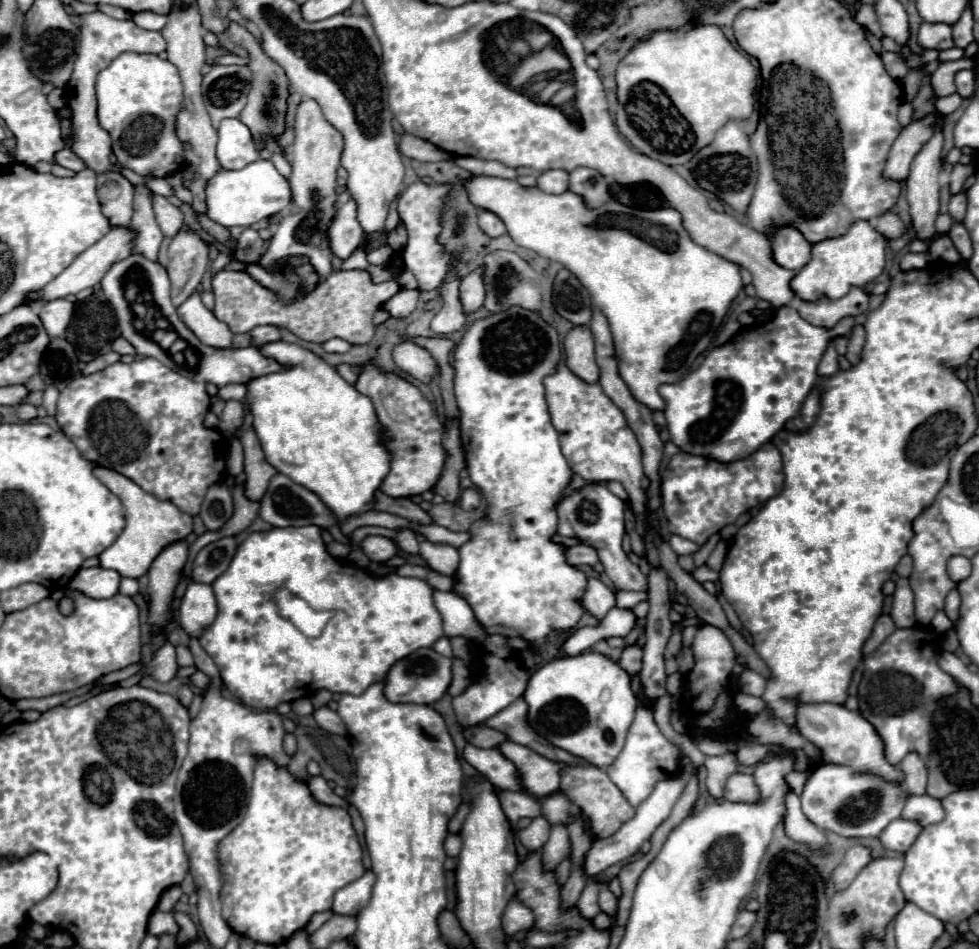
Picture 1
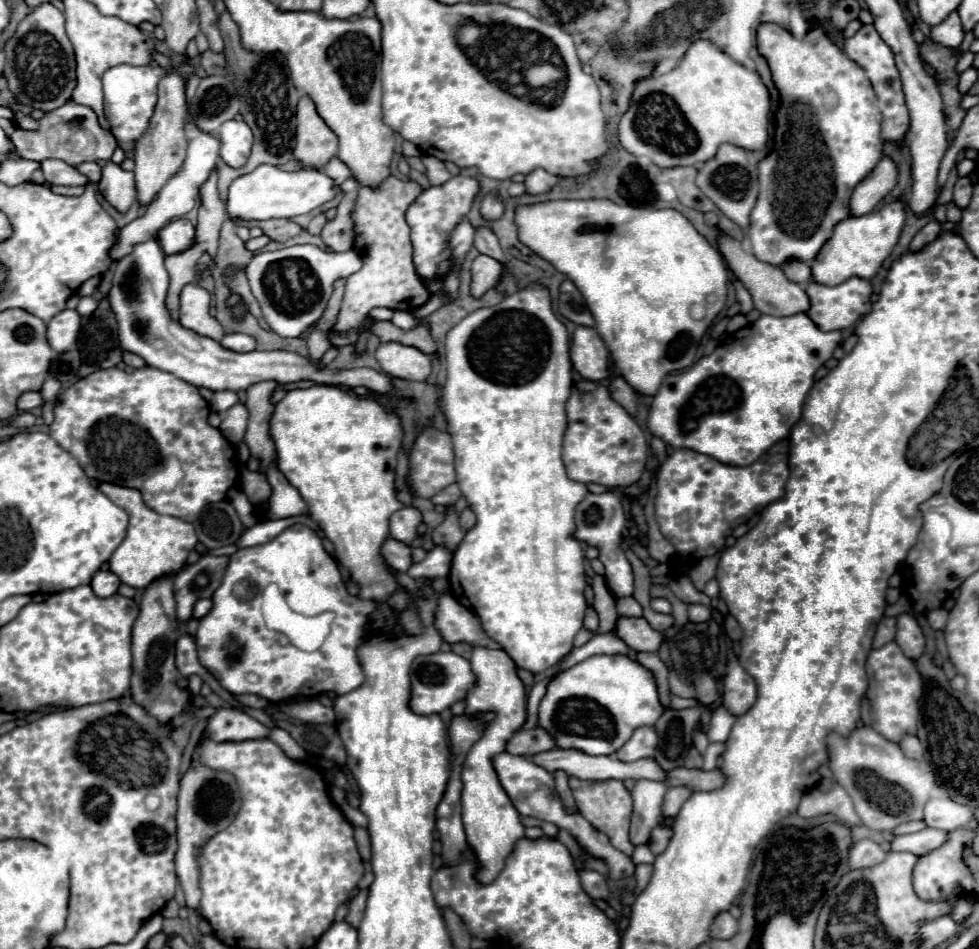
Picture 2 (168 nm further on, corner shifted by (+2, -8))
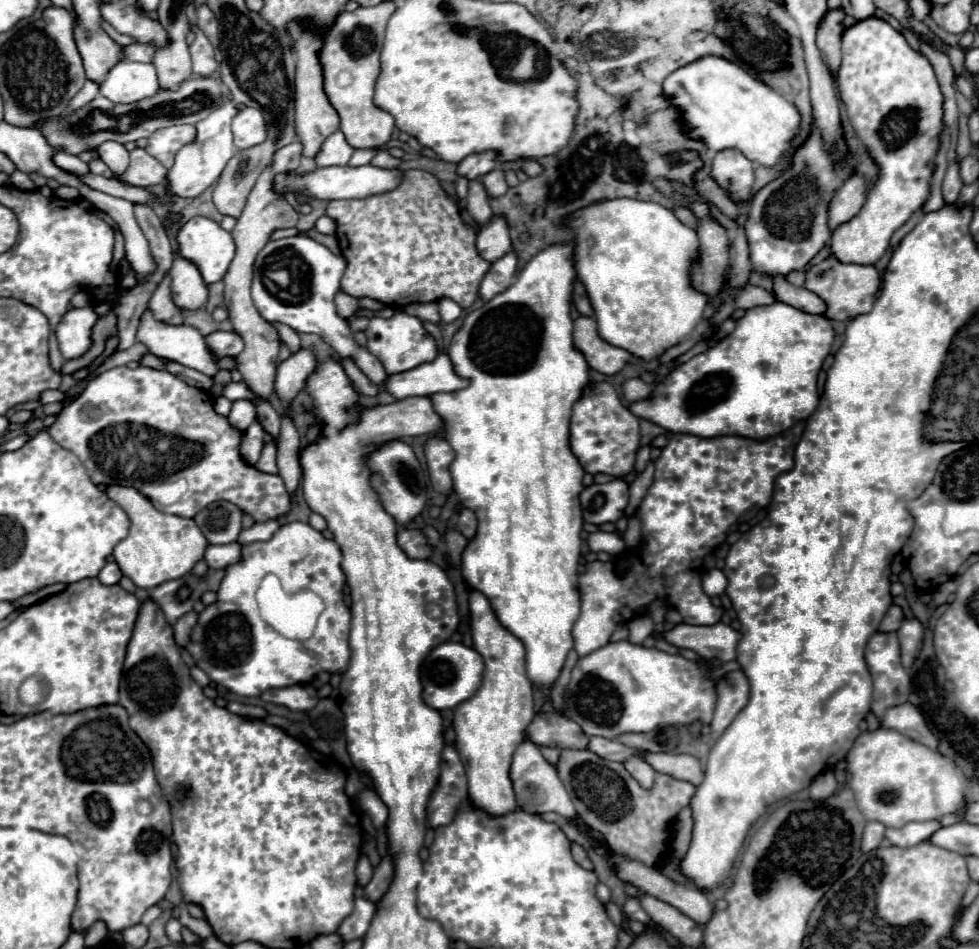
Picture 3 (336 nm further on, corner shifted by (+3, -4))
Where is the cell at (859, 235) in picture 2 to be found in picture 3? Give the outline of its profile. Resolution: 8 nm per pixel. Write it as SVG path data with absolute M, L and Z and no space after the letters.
M869 17L843 31L843 63L839 69L839 93L845 115L857 139L879 169L877 183L867 193L861 211L835 229L831 239L833 257L843 263L873 265L889 247L891 235L929 197L929 181L935 171L933 157L943 133L943 93L933 65L913 51L903 33L887 21Z

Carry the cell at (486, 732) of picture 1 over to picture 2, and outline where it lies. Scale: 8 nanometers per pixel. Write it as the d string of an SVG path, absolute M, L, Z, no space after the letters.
M536 727L532 731L518 731L512 735L512 739L506 743L506 751L512 755L534 755L540 751L548 751L552 749L552 737L548 737L548 733L544 733L544 729Z

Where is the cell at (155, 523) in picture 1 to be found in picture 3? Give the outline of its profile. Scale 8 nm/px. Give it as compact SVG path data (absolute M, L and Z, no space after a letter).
M111 485L107 487L107 495L129 515L131 521L129 535L117 543L117 547L113 549L113 557L121 567L123 575L129 577L137 587L153 589L165 581L179 579L191 573L195 563L203 559L209 541L205 539L205 535L193 519L157 511L153 503L147 497L143 497L137 489Z

